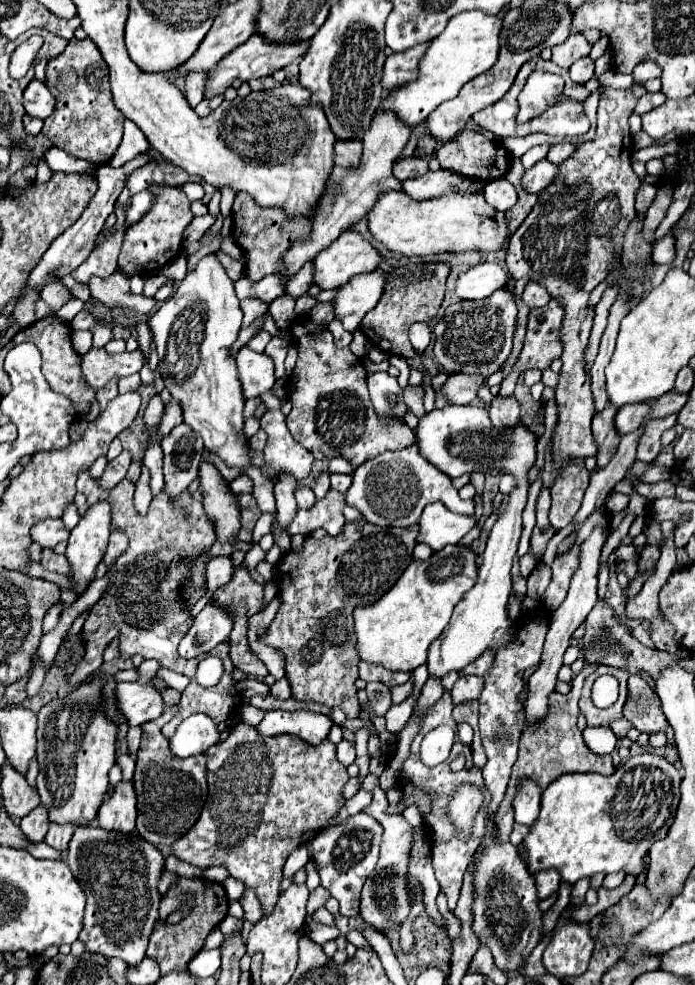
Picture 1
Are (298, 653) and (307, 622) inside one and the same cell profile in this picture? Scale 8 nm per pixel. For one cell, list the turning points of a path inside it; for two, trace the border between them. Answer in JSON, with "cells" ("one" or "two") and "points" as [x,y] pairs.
{"cells":"one","points":[[297,637]]}

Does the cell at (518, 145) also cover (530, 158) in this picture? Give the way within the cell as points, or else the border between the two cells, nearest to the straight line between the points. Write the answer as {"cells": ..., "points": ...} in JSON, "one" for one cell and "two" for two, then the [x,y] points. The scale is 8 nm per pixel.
{"cells":"two","points":[[520,158],[529,149],[531,149],[531,147],[536,147],[537,145],[542,145],[543,143],[550,143],[552,146]]}

